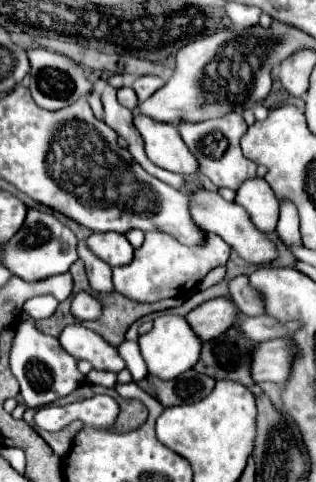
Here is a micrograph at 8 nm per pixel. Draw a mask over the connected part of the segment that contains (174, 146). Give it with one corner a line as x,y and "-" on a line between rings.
135,116
135,126
143,136
147,156
159,166
183,176
199,176
199,164
183,144
175,124
159,124
151,118

